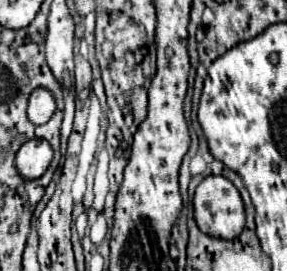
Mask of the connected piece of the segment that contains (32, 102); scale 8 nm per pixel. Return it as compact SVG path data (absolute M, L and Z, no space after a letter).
M34 90L34 94L30 94L30 100L28 100L28 120L36 126L40 124L46 124L52 114L56 110L56 102L54 102L54 96L48 92L48 90Z

